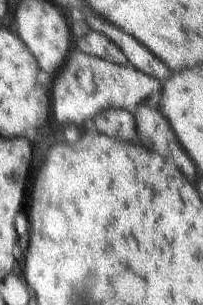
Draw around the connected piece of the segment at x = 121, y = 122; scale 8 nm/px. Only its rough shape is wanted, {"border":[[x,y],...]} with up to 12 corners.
{"border":[[108,107],[94,115],[98,133],[136,142],[133,112]]}

